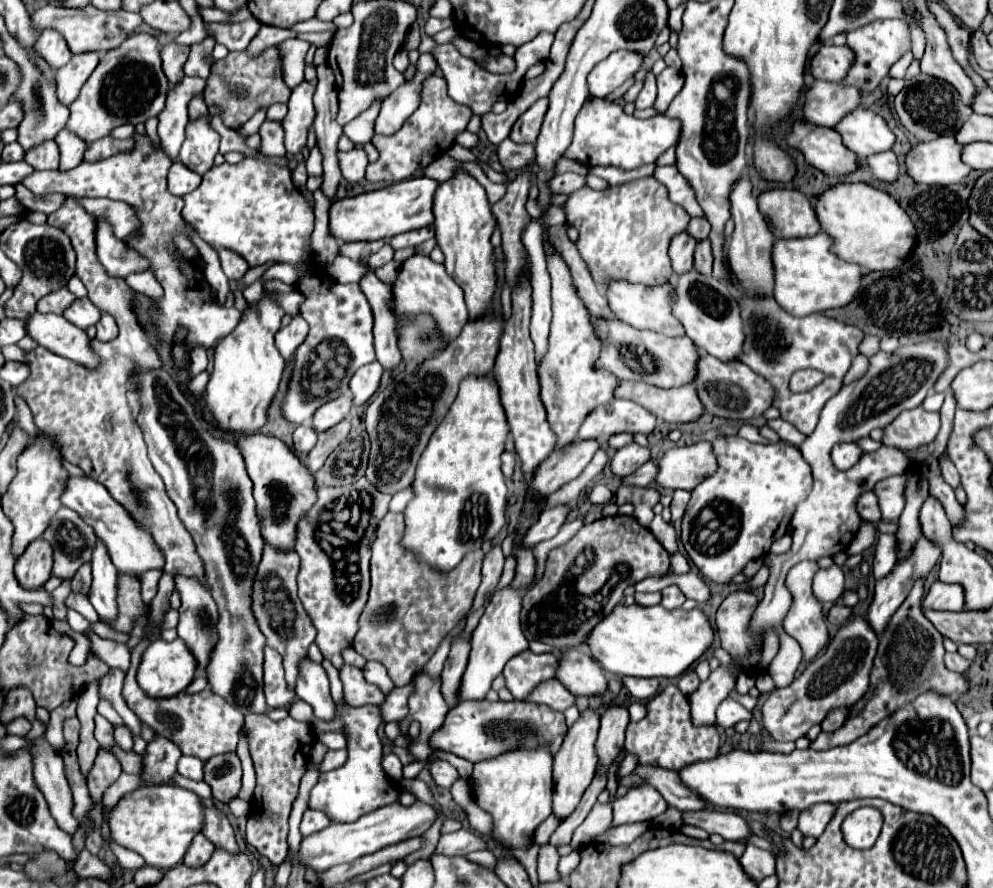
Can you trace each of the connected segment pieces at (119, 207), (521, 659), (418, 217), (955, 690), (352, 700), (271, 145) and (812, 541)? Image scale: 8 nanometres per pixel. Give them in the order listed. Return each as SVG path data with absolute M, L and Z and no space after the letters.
M76 197L76 200L87 210L87 213L94 217L105 218L113 226L115 236L119 240L123 240L131 232L135 232L137 224L139 224L133 208L127 206L125 202L115 202L115 200L106 198L83 197Z
M525 650L511 658L511 662L503 670L503 676L513 698L523 700L541 682L557 678L557 670L559 660L553 654L535 654L531 650Z
M417 176L405 182L397 182L393 186L365 192L353 198L343 198L333 202L329 210L329 226L331 234L343 242L353 240L379 240L393 238L397 234L419 230L433 224L433 196L439 188L439 182L427 176Z
M923 578L913 586L907 600L899 606L899 610L889 620L887 628L879 634L879 648L873 658L871 668L871 684L867 694L849 706L849 716L841 728L835 732L821 732L809 748L813 750L829 750L835 746L845 746L857 740L861 734L867 734L871 726L887 718L895 710L907 706L917 696L925 692L935 692L943 696L963 696L969 692L969 678L959 672L951 672L943 664L943 636L937 628L921 614L921 594L923 594Z
M343 664L339 668L339 676L343 682L343 696L349 706L357 708L365 704L381 704L385 700L385 694L377 686L369 684L359 668Z
M263 122L259 128L259 136L261 136L259 154L267 158L285 158L283 130L279 122Z
M919 342L919 344L913 344L913 346L901 346L897 348L893 354L887 354L887 352L877 352L875 356L869 358L869 370L867 374L861 378L861 380L855 380L847 386L843 386L843 390L839 390L837 396L833 396L823 412L821 412L821 418L819 418L819 424L815 428L815 432L811 436L805 438L805 442L799 446L805 462L811 466L811 472L813 472L813 490L811 494L795 508L795 514L793 514L793 520L791 520L791 526L795 528L793 532L793 546L787 554L767 554L763 558L763 562L769 566L769 580L765 584L765 590L763 590L763 600L761 604L757 606L757 612L753 616L753 622L751 622L751 630L753 632L765 632L769 626L775 626L777 632L779 632L779 638L781 638L781 646L779 646L779 652L777 656L773 658L771 665L768 669L768 674L773 679L776 687L789 686L789 682L795 680L795 672L797 672L797 666L801 662L801 648L797 646L797 642L793 638L787 638L787 634L783 632L781 628L781 622L791 606L791 594L789 590L785 588L785 576L789 572L789 568L793 568L797 562L801 560L817 560L817 558L823 558L823 556L833 556L837 552L843 550L843 534L845 534L845 550L847 546L851 544L851 540L855 538L859 526L861 526L861 516L857 512L857 500L859 496L865 492L865 490L873 490L877 482L889 478L889 476L897 476L897 474L903 474L909 466L907 462L907 456L897 450L897 448L882 446L877 452L871 452L871 454L863 454L859 458L859 462L849 468L849 470L837 470L831 462L831 448L837 444L837 442L853 442L853 440L859 440L859 438L865 438L873 428L883 428L883 426L889 426L899 414L901 410L911 410L911 408L917 408L923 404L925 396L929 394L929 390L933 388L933 382L939 378L941 370L945 370L947 366L947 354L945 354L945 344L939 344L939 342Z

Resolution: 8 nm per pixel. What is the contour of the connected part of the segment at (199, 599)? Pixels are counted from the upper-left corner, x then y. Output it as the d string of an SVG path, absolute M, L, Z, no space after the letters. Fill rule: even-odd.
M173 574L175 580L175 590L181 596L181 608L179 608L179 638L189 642L189 648L193 650L197 662L199 662L199 670L205 670L205 658L209 658L209 650L213 648L213 642L217 640L217 606L209 594L209 590L197 580L197 578L189 578L183 574Z

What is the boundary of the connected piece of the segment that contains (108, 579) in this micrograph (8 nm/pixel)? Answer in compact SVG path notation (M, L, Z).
M97 538L91 564L93 564L93 582L89 590L89 600L101 620L113 620L115 618L117 570L113 562L109 560L107 546L103 544L101 538Z

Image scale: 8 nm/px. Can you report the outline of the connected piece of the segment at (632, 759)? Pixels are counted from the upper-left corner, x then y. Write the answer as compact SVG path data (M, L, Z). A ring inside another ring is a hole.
M627 754L617 772L617 779L621 779L631 774L633 770L636 768L637 762L638 762L638 757L636 755Z

